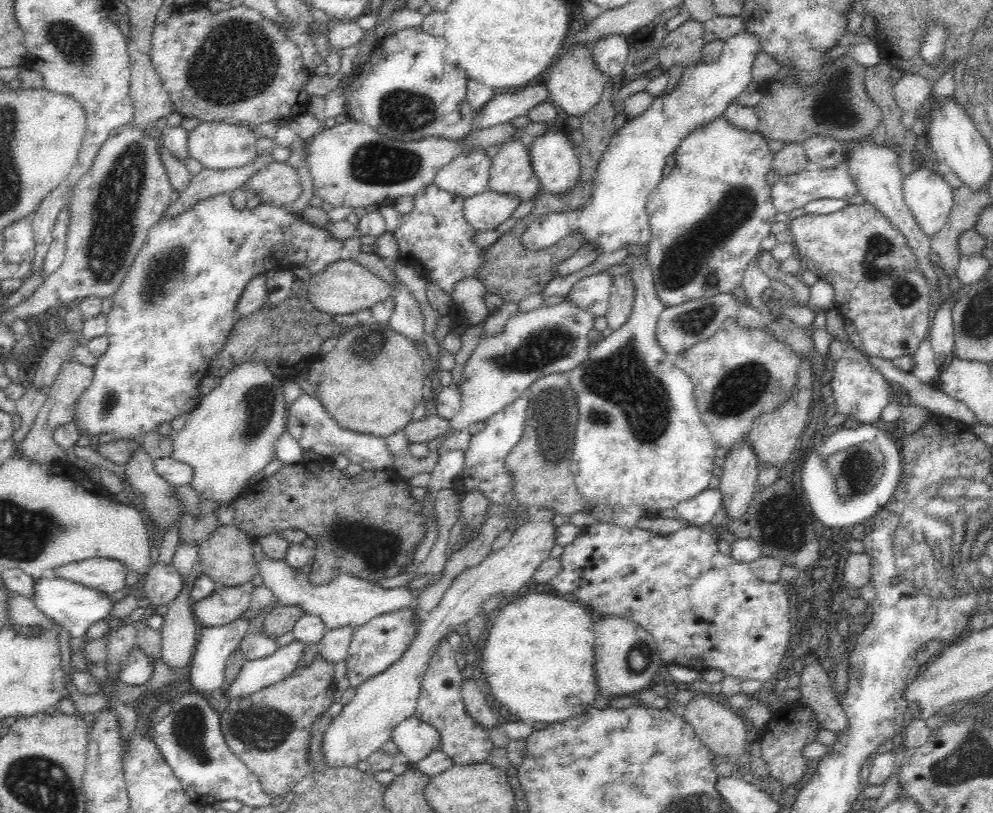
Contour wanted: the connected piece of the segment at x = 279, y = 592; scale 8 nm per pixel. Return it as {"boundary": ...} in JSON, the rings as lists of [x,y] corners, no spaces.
{"boundary":[[[266,557],[261,561],[259,572],[263,584],[275,594],[276,605],[300,606],[304,612],[320,617],[327,630],[343,626],[356,628],[381,614],[412,607],[417,594],[402,585],[396,588],[381,588],[376,583],[350,574],[339,574],[328,584],[314,586],[308,581],[307,573],[300,573],[298,569],[288,566],[285,560],[275,561]]]}

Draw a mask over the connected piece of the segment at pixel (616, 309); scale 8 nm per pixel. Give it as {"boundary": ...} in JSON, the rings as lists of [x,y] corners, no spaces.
{"boundary":[[[630,277],[613,278],[609,307],[604,316],[613,332],[627,323],[635,301],[635,284]]]}

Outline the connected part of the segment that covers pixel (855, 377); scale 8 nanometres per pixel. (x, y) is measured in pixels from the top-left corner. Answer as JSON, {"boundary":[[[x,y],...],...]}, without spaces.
{"boundary":[[[831,336],[829,352],[834,359],[835,368],[831,385],[835,404],[833,411],[842,419],[853,419],[858,423],[878,423],[882,420],[882,410],[892,401],[894,391],[890,382],[870,364],[859,348],[850,342],[841,341]]]}

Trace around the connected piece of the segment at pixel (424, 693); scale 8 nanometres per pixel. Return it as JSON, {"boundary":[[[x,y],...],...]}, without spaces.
{"boundary":[[[457,631],[450,633],[440,641],[440,646],[434,653],[424,676],[414,712],[414,715],[422,722],[430,724],[440,733],[438,748],[452,759],[454,765],[484,762],[493,749],[490,733],[466,712],[461,695],[464,678],[462,678],[462,670],[456,665],[456,656],[464,642],[467,642],[466,638],[460,637]]]}

